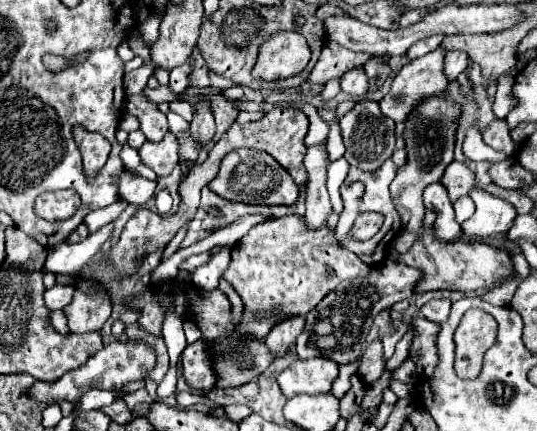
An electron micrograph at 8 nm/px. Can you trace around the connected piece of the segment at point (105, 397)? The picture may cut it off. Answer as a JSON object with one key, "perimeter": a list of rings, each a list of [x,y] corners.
{"perimeter":[[[93,389],[93,391],[89,391],[89,393],[83,397],[81,409],[85,409],[85,411],[89,411],[89,409],[103,409],[103,407],[109,407],[113,401],[115,401],[115,393],[113,393],[113,391]]]}

